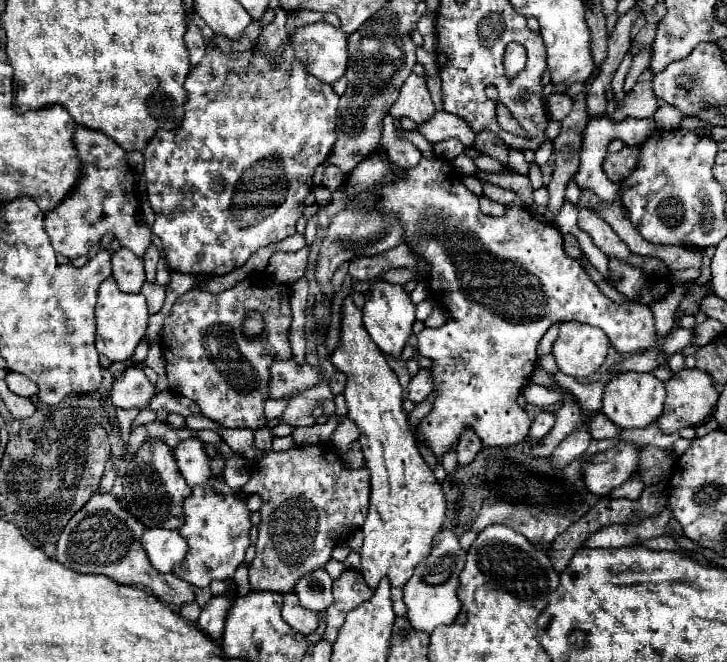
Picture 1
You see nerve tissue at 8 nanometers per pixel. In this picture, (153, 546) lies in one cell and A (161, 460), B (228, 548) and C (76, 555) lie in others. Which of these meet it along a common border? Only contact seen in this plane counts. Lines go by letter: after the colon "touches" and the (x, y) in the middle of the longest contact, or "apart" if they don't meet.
A: touches (162, 528)
B: touches (186, 551)
C: touches (148, 557)

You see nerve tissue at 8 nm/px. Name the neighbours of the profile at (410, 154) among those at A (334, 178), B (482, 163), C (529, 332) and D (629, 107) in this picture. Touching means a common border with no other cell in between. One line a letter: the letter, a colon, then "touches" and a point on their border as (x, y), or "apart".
A: apart
B: apart
C: touches (412, 166)
D: apart

